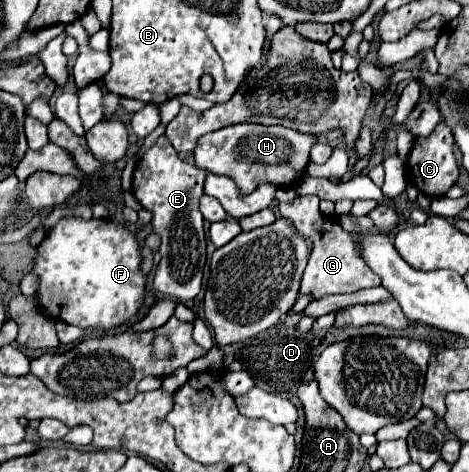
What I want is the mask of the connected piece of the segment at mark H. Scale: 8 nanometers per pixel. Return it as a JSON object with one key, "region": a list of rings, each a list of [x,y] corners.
{"region":[[[233,124],[199,138],[193,150],[193,158],[197,168],[203,168],[213,174],[231,176],[239,190],[243,190],[243,194],[249,194],[263,182],[275,186],[291,186],[297,178],[303,176],[309,162],[309,150],[313,144],[315,136],[301,134],[283,126]]]}

